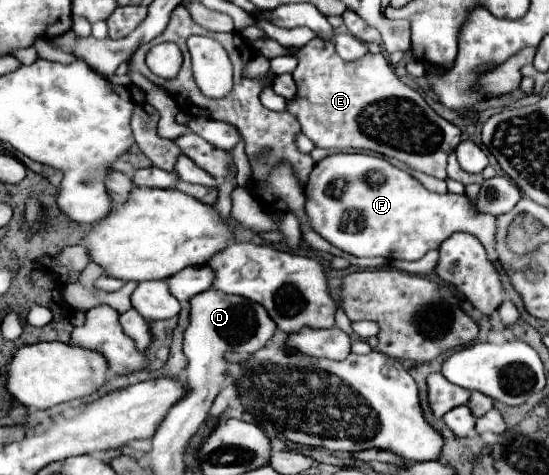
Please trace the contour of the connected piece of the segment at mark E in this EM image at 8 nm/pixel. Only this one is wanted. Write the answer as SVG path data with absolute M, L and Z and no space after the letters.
M266 37L252 45L256 51L260 49L264 57L268 57L268 51L274 51L272 57L294 55L298 59L298 67L294 69L298 95L288 101L288 111L298 119L302 133L312 139L316 147L370 149L432 177L448 177L446 159L460 143L460 129L442 119L416 89L396 77L382 53L368 53L354 63L346 63L338 57L332 43L318 37L294 53Z

